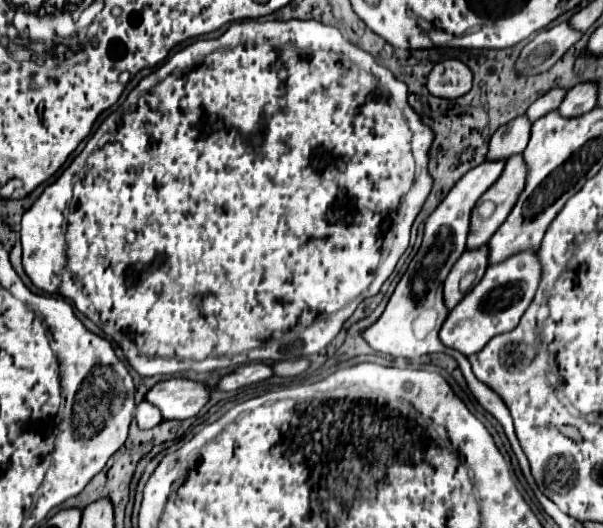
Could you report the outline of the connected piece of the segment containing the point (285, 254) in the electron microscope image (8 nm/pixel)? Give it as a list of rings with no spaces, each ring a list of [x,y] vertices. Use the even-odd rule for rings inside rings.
[[[290,19],[290,21],[244,21],[244,23],[234,23],[228,27],[224,35],[218,39],[196,39],[188,47],[180,49],[174,53],[170,59],[166,59],[154,73],[144,77],[138,87],[128,95],[128,99],[114,111],[110,113],[98,131],[88,139],[84,151],[70,163],[70,167],[52,183],[44,189],[44,193],[38,197],[38,201],[24,213],[21,219],[21,244],[24,249],[22,255],[22,265],[26,275],[32,279],[32,283],[50,293],[50,295],[60,295],[76,305],[78,311],[82,311],[90,321],[94,321],[100,329],[104,327],[104,333],[116,341],[116,345],[124,351],[126,359],[130,365],[142,375],[142,377],[152,377],[152,375],[174,375],[180,371],[196,371],[196,373],[206,373],[214,369],[224,369],[248,361],[290,361],[290,359],[300,359],[308,357],[312,353],[318,353],[330,341],[340,333],[344,321],[354,313],[354,309],[366,299],[372,297],[380,291],[382,283],[392,275],[398,259],[408,247],[410,239],[410,227],[420,213],[430,189],[432,189],[432,177],[428,175],[428,149],[434,141],[434,133],[430,127],[426,127],[420,117],[412,111],[408,105],[408,87],[402,81],[396,81],[392,73],[384,67],[380,67],[374,57],[360,47],[348,43],[336,27],[318,23],[318,21],[300,21],[300,19]]]

